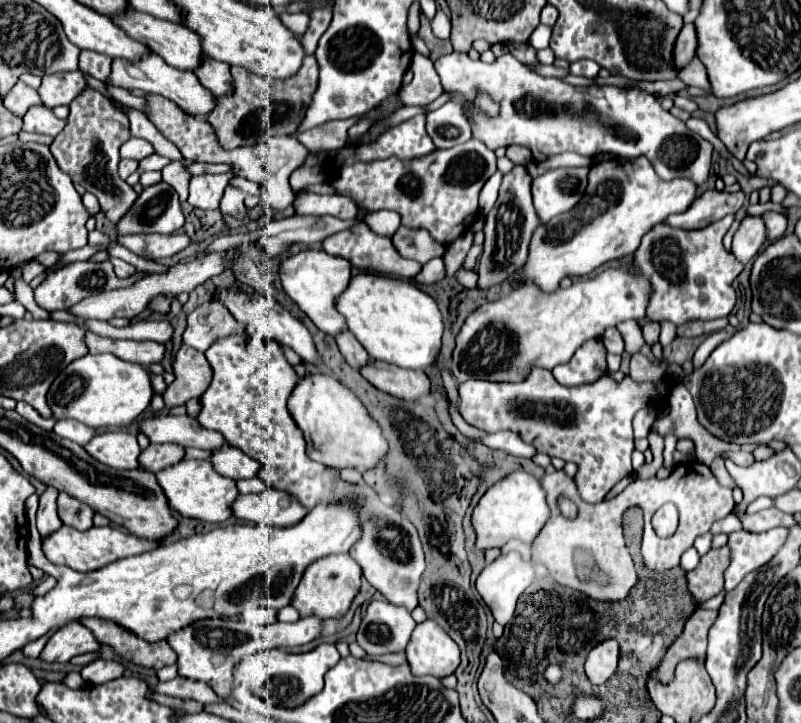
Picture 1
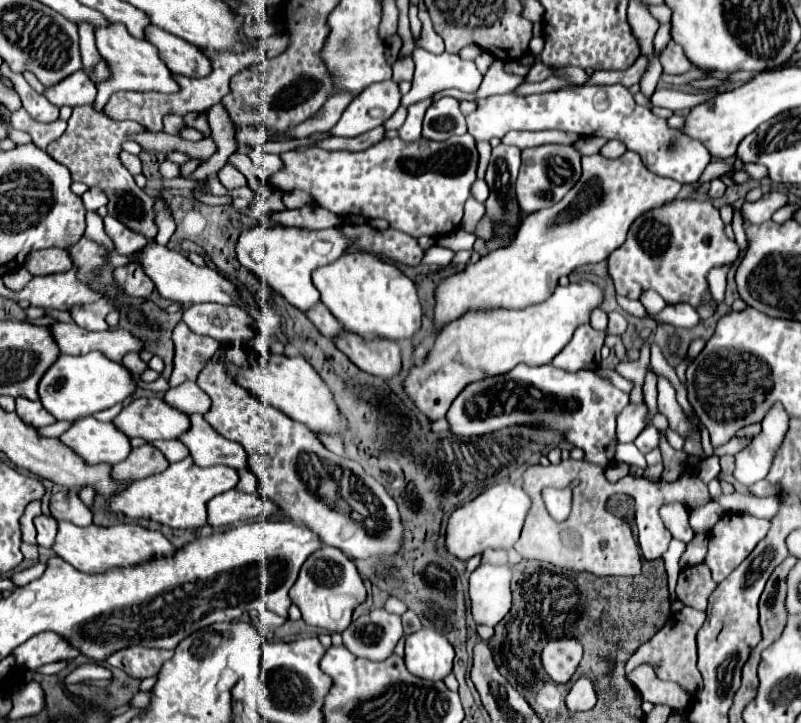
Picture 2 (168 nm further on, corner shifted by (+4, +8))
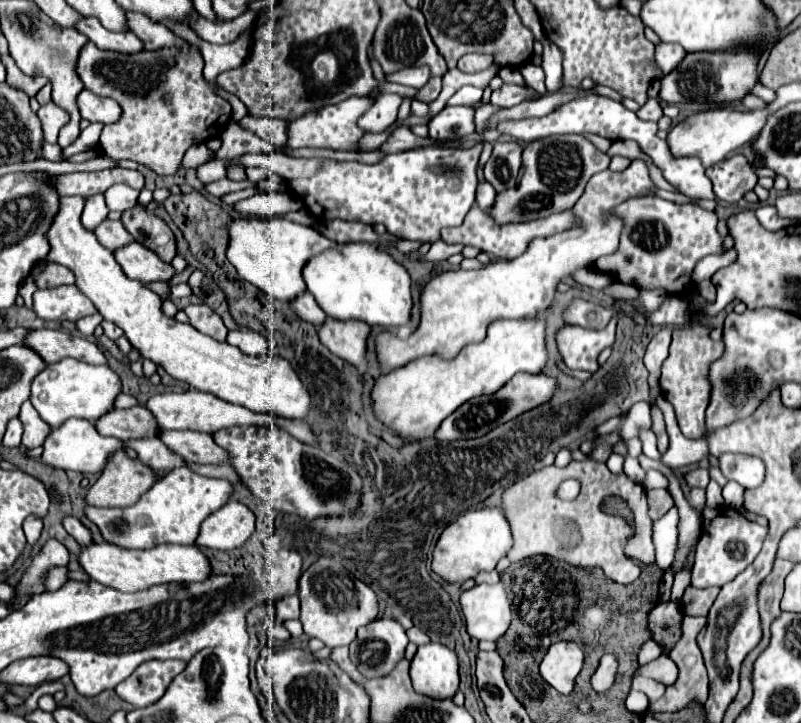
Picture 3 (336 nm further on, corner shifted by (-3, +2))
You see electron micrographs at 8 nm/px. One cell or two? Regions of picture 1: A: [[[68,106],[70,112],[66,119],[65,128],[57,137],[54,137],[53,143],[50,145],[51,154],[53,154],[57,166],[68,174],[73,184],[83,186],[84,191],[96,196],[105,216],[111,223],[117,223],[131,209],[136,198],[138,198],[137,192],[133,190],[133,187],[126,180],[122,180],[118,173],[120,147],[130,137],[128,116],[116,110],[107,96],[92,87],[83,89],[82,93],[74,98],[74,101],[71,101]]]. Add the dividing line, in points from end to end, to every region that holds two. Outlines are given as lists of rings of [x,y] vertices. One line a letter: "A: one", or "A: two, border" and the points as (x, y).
A: one

